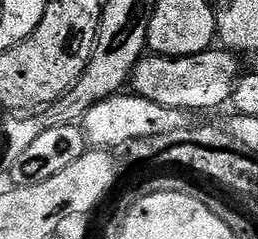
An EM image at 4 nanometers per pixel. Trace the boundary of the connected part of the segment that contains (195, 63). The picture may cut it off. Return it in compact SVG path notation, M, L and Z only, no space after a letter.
M212 47L203 53L188 57L145 55L135 65L129 85L136 94L165 108L188 111L219 109L223 104L226 106L230 102L235 84L239 82L239 61L240 58L236 54L222 47Z

